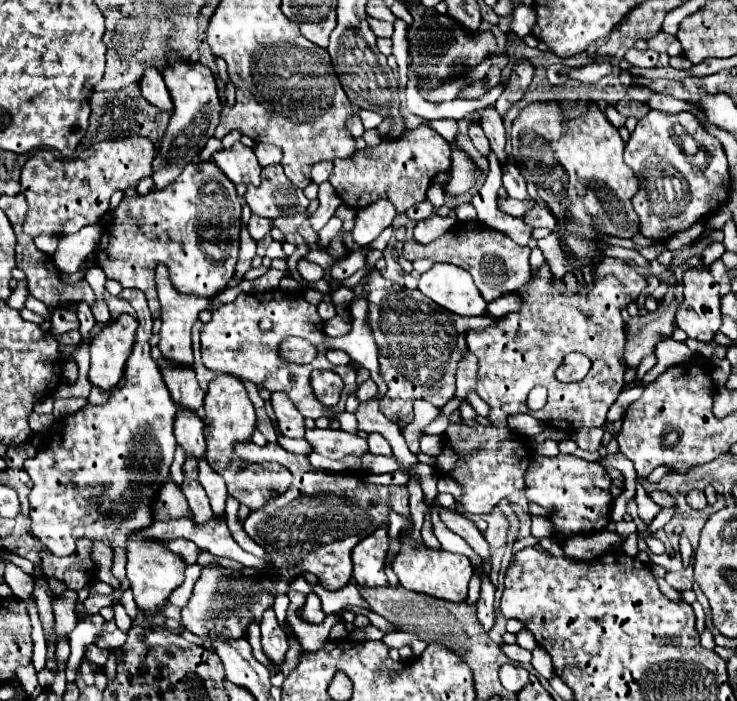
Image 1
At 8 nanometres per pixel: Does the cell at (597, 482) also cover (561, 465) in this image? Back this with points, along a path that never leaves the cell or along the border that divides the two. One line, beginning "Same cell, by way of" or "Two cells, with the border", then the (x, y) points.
Same cell, by way of (592, 475)

